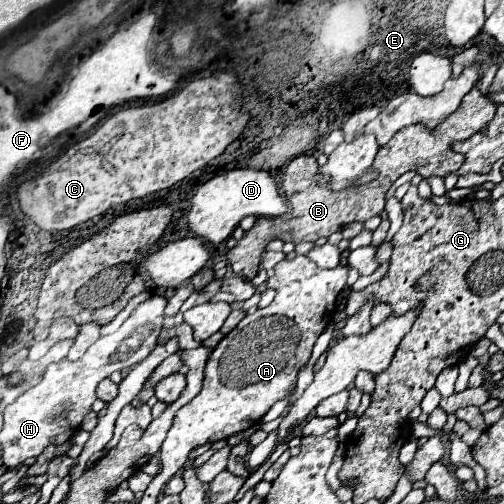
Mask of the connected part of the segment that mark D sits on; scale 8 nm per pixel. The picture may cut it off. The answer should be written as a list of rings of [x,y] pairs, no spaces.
[[[236,168],[226,174],[214,176],[196,190],[192,198],[192,208],[188,212],[188,224],[194,234],[214,244],[220,244],[232,234],[232,230],[244,216],[260,218],[260,216],[280,216],[284,212],[286,202],[278,192],[278,184],[272,174],[254,168]]]

